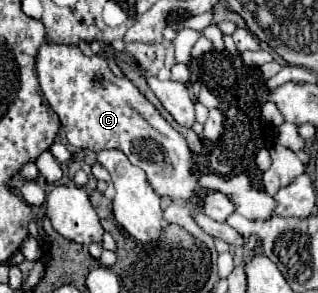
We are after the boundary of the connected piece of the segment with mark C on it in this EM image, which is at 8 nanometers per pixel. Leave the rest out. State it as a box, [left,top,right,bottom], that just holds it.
[37,42,197,200]

